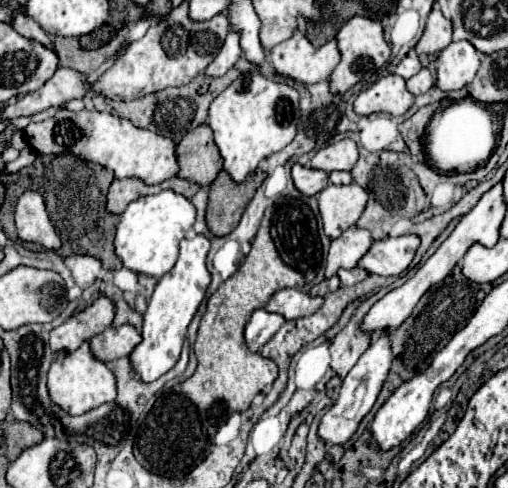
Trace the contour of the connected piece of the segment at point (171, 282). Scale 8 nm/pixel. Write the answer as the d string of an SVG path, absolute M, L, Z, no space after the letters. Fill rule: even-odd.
M188 235L180 241L180 257L172 271L168 271L156 285L148 309L144 313L144 327L142 327L142 343L132 351L130 361L134 371L140 373L142 381L154 381L164 375L180 357L182 349L182 331L192 321L198 305L202 303L206 289L210 285L210 271L206 267L210 241L204 235Z

